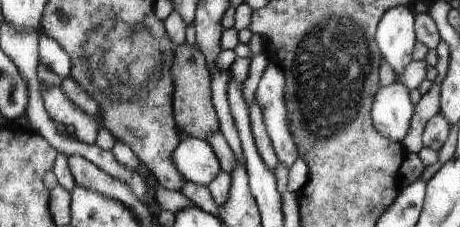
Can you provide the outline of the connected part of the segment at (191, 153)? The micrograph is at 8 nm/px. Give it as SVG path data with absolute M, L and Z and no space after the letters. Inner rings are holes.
M183 135L172 159L185 180L201 186L208 187L222 171L215 151L203 138Z

